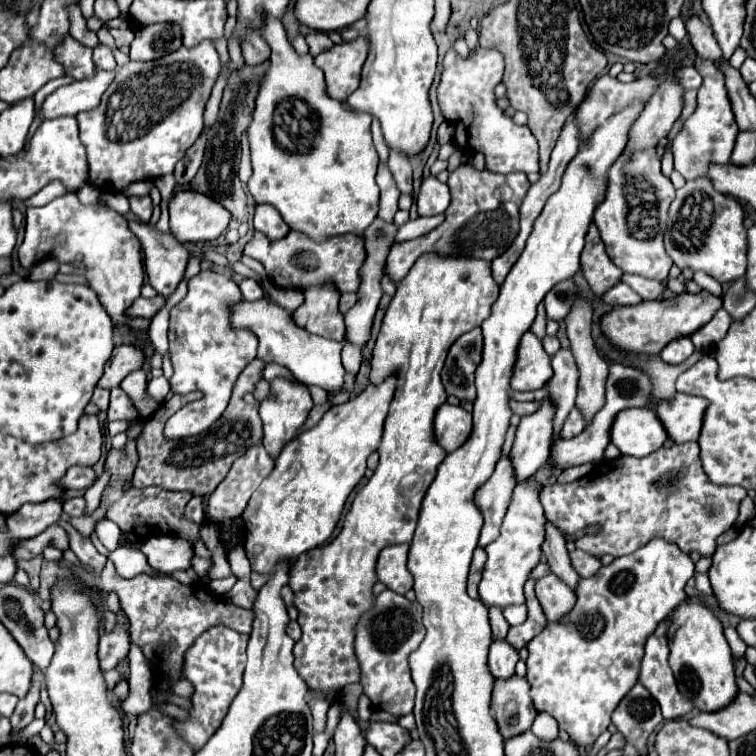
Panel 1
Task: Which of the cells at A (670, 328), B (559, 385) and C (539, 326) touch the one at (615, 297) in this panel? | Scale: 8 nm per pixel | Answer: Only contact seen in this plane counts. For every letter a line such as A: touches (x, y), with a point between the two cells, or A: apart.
A: touches (627, 305)
B: apart
C: apart

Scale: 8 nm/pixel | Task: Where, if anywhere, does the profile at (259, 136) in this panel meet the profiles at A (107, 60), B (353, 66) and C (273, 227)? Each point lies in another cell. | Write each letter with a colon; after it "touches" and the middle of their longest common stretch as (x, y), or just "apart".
A: apart
B: touches (325, 82)
C: touches (277, 212)

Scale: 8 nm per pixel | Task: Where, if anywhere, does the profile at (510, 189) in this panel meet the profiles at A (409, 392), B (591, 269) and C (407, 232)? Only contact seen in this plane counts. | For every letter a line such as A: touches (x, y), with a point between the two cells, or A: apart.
A: touches (442, 256)
B: apart
C: touches (422, 234)

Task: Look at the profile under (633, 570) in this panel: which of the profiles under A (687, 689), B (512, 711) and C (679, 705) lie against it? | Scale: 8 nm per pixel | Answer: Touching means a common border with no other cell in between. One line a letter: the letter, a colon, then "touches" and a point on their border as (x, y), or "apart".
A: touches (677, 607)
B: touches (529, 694)
C: touches (644, 647)

